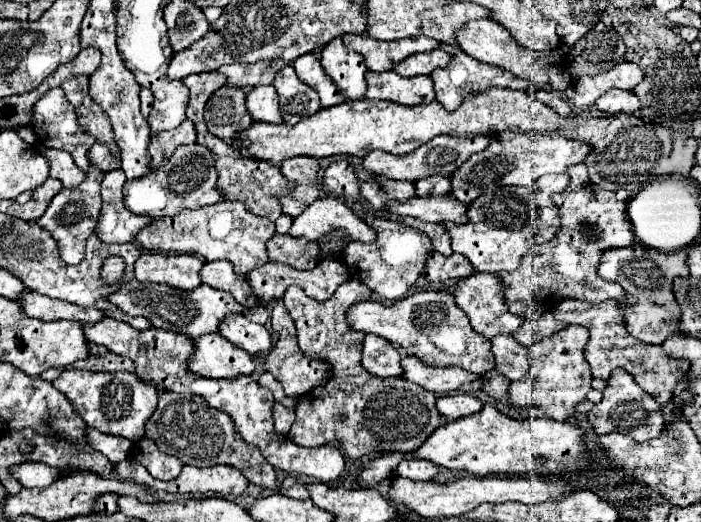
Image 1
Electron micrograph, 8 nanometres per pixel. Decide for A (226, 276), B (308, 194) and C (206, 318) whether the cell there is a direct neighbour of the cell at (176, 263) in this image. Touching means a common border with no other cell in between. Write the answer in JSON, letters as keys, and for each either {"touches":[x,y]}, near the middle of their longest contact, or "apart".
{"A":{"touches":[199,273]},"B":"apart","C":{"touches":[167,284]}}

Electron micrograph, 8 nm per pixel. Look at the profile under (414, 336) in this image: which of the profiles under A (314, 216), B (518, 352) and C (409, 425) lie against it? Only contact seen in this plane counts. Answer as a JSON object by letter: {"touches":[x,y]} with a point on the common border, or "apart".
{"A":"apart","B":{"touches":[492,354]},"C":{"touches":[346,320]}}

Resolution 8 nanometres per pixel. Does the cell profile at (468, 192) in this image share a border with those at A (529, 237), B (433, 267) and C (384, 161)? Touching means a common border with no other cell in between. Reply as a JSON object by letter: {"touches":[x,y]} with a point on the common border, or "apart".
{"A":{"touches":[532,184]},"B":"apart","C":{"touches":[474,154]}}

